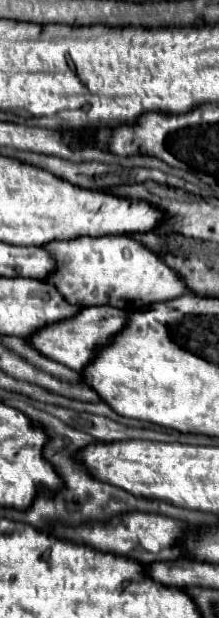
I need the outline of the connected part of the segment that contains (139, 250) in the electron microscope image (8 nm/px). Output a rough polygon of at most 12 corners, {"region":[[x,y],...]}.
{"region":[[127,237],[43,247],[71,305],[135,311],[189,293]]}

